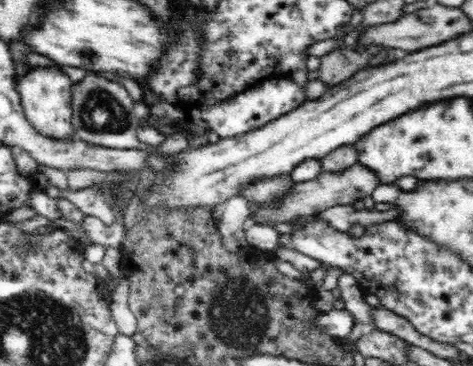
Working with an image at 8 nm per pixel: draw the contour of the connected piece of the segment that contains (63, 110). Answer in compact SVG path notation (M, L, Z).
M59 65L30 67L20 79L18 90L24 114L33 128L44 136L62 140L66 136L75 137L75 126L72 125L72 84Z

